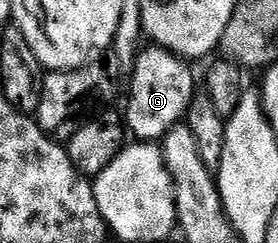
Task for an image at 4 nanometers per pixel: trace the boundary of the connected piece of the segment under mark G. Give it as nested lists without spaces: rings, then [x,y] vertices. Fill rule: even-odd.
[[[154,45],[140,50],[135,59],[135,66],[130,68],[131,88],[127,91],[127,111],[125,110],[125,127],[130,138],[135,141],[159,141],[168,135],[172,129],[180,126],[186,120],[191,102],[197,95],[195,90],[195,75],[188,64],[179,56],[171,54],[163,47]]]

